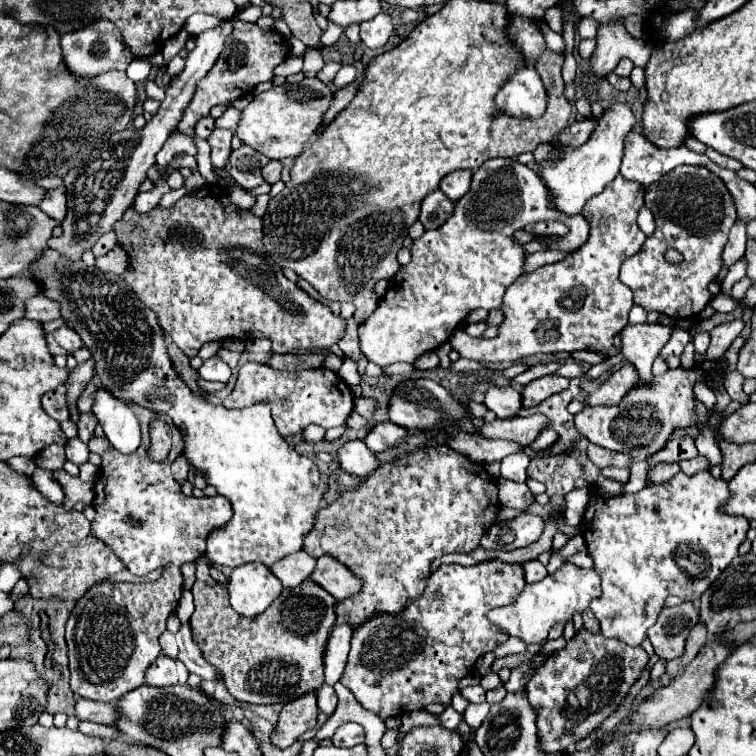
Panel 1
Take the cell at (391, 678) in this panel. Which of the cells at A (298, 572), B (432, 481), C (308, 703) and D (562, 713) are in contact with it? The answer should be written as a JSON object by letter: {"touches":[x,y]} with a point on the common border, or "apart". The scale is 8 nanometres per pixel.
{"A":"apart","B":{"touches":[396,614]},"C":"apart","D":"apart"}

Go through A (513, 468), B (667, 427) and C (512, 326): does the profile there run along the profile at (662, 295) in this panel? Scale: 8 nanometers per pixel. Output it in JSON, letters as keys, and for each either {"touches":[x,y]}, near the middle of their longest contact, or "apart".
{"A":"apart","B":"apart","C":{"touches":[620,268]}}

